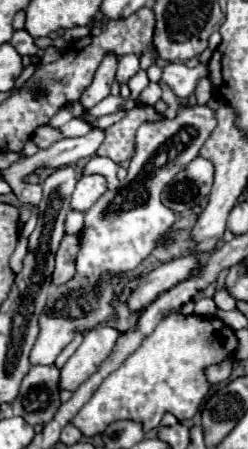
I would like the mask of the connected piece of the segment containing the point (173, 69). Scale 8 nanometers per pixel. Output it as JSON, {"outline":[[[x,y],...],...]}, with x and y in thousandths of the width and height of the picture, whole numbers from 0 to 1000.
{"outline":[[[677,138],[677,143],[661,147],[653,178],[702,200],[702,209],[710,209],[726,223],[758,223],[758,214],[766,214],[766,209],[782,205],[782,196],[790,196],[798,178],[835,167],[839,154],[831,143],[758,151],[758,147],[734,143],[734,138]]]}

